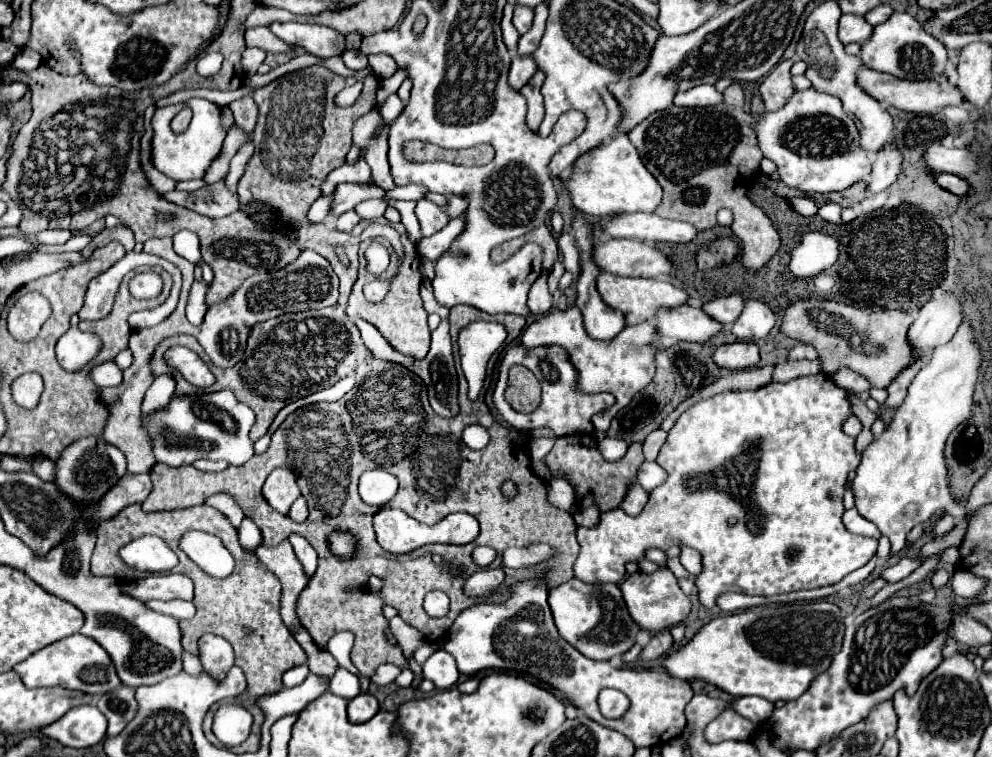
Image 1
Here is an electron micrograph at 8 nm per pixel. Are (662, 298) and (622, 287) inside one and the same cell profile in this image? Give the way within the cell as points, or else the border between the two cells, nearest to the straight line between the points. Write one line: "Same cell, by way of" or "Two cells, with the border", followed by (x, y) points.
Same cell, by way of (642, 286)

